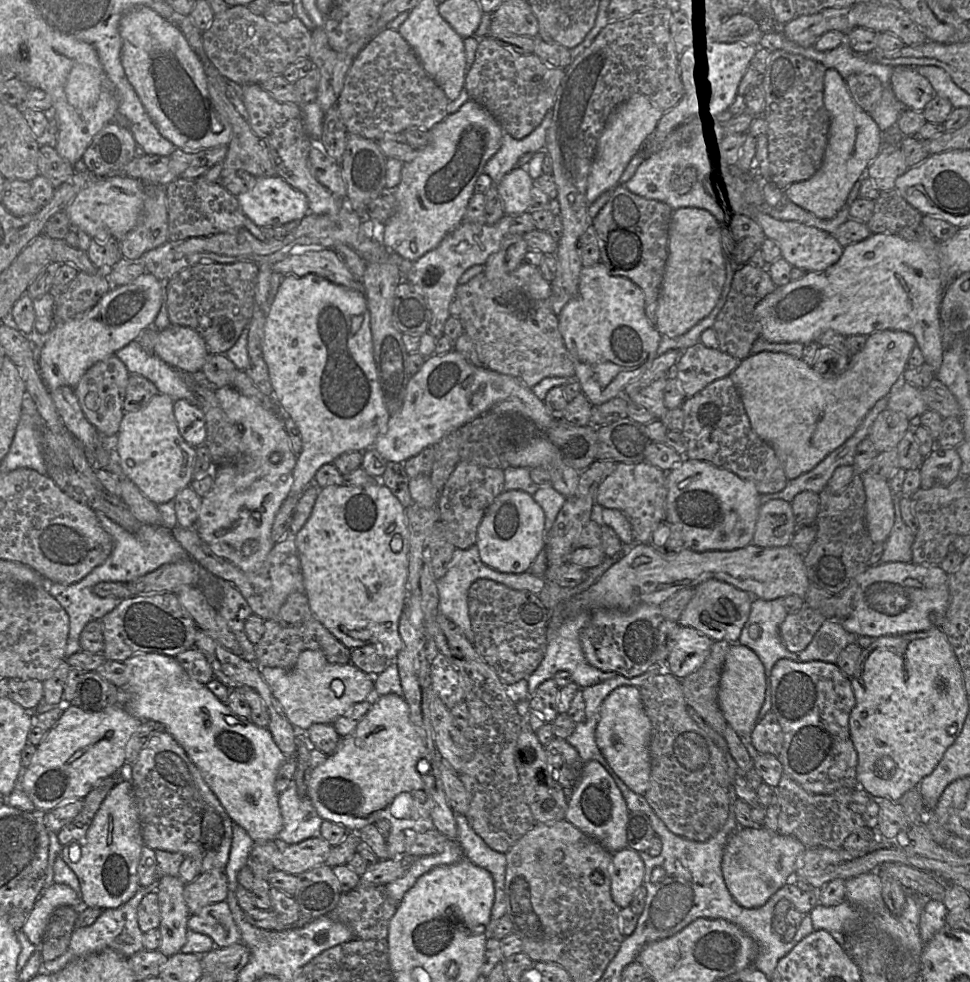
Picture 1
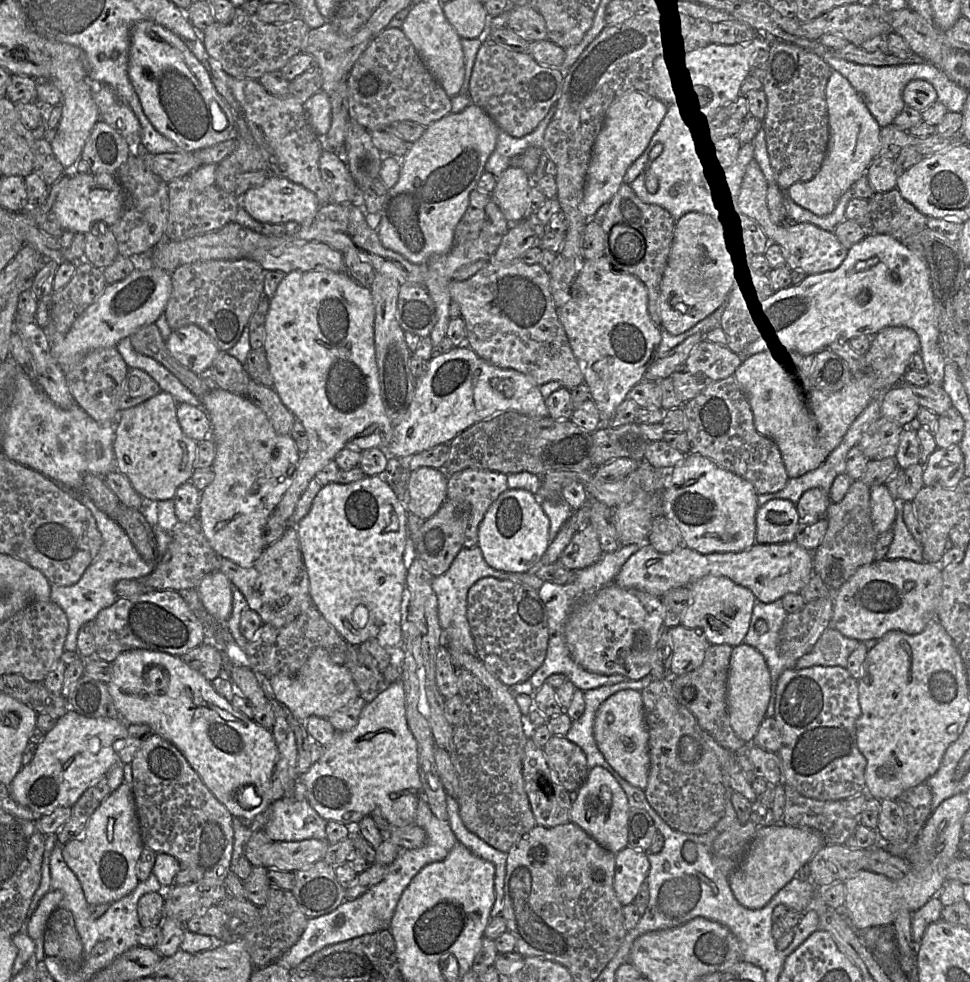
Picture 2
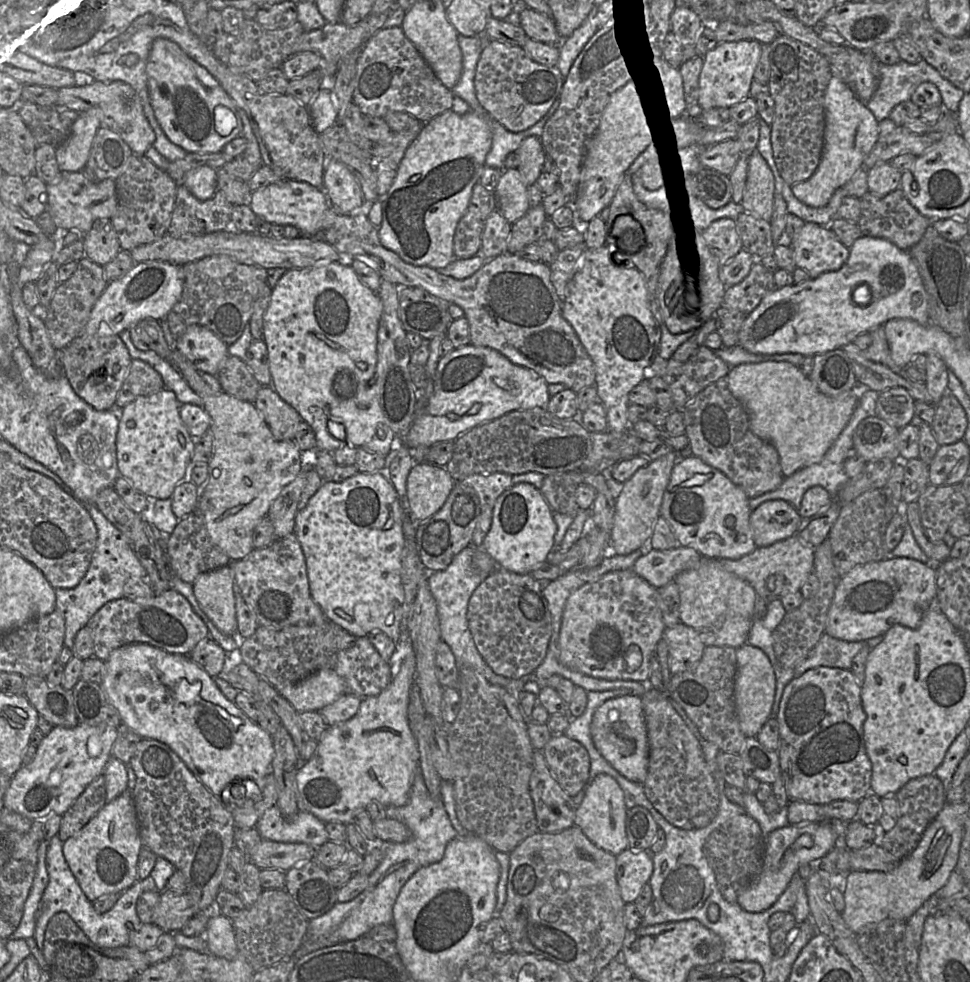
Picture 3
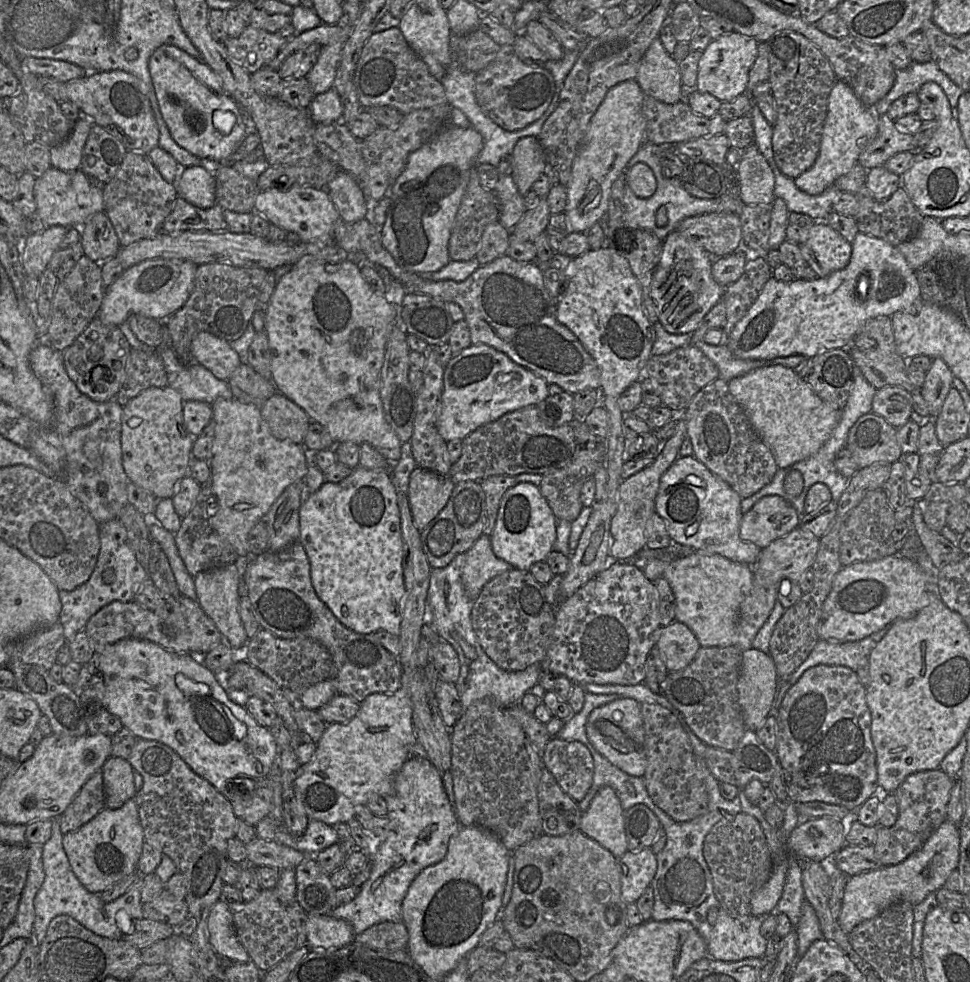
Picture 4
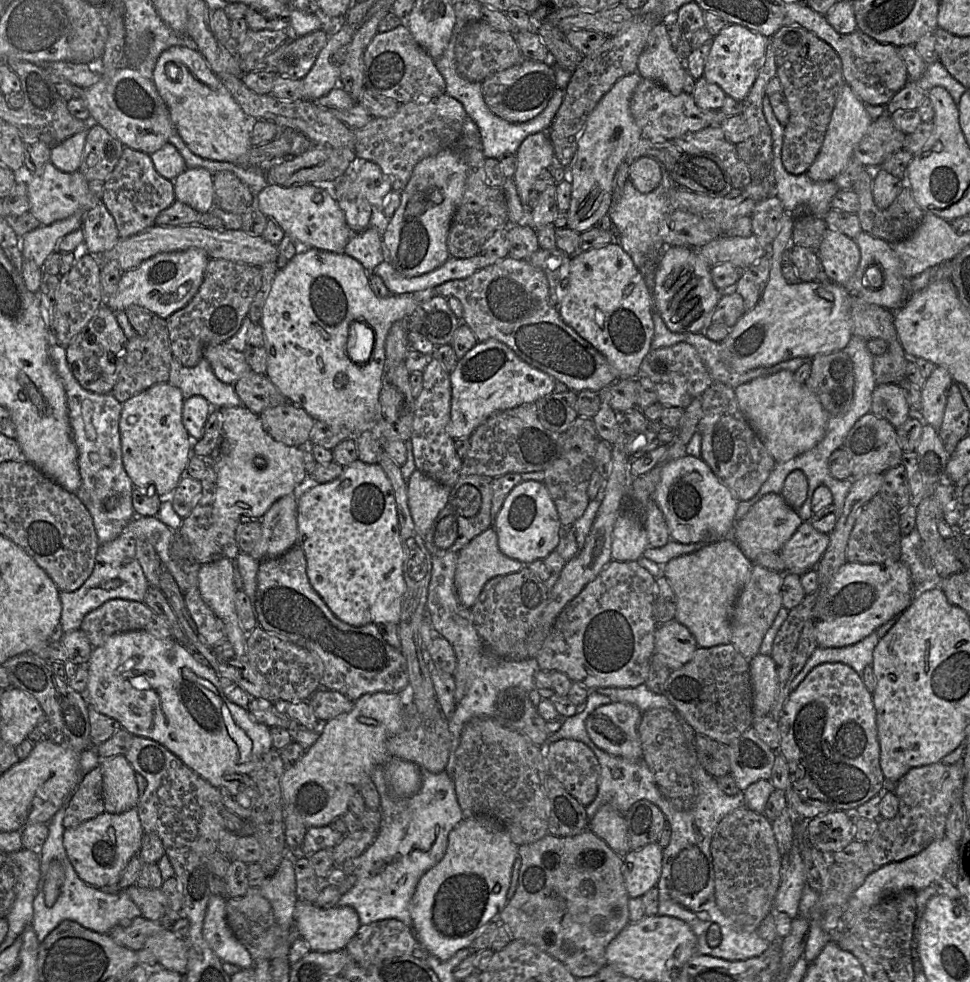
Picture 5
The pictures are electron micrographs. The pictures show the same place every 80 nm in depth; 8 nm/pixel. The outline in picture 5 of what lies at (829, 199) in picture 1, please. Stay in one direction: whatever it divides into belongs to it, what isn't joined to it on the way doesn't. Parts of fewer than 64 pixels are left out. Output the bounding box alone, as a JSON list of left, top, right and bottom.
[806,84,872,181]

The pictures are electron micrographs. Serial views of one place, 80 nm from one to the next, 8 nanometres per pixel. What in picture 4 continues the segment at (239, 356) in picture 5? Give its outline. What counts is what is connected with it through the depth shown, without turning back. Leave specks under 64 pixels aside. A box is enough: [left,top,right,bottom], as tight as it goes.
[190,332,242,381]

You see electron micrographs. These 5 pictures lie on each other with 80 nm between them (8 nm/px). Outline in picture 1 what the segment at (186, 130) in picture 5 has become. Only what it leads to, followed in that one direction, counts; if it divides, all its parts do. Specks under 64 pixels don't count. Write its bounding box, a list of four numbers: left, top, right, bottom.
[119,6,231,151]

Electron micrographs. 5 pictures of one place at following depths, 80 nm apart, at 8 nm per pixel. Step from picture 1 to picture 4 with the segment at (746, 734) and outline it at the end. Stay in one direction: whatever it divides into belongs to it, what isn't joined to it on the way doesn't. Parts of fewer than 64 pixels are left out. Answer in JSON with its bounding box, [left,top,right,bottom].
[737,648,777,732]

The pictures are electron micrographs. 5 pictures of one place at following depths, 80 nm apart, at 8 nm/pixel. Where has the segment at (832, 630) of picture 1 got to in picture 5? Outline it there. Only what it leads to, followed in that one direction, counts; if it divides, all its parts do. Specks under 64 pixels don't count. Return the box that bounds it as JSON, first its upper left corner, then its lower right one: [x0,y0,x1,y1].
[790,632,880,692]

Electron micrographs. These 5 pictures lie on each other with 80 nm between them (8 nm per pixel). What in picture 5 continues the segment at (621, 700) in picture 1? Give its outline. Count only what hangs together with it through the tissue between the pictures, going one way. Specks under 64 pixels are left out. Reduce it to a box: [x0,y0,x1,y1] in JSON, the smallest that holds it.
[586,702,643,760]

